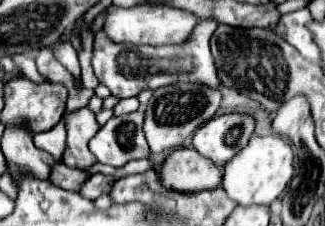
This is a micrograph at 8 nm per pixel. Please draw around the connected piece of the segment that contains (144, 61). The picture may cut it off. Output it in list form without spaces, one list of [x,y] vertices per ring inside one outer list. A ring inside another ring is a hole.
[[[199,19],[197,29],[193,31],[193,41],[187,41],[185,45],[161,45],[161,47],[149,47],[149,45],[119,45],[113,43],[103,29],[97,31],[95,43],[93,43],[93,71],[101,85],[109,87],[109,91],[117,97],[135,97],[143,89],[157,89],[163,85],[173,85],[181,81],[197,81],[205,85],[219,85],[217,71],[213,65],[213,57],[209,53],[209,39],[218,23],[213,19]]]

